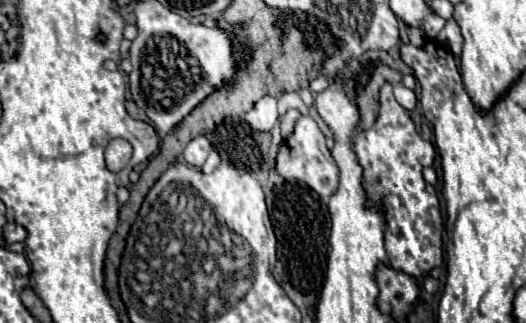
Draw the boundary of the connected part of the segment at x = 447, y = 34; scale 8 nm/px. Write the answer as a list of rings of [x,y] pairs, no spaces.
[[[448,21],[446,27],[440,31],[438,35],[438,41],[442,41],[452,53],[454,57],[460,55],[460,49],[462,49],[462,35],[460,35],[460,27],[456,25],[456,21]]]

